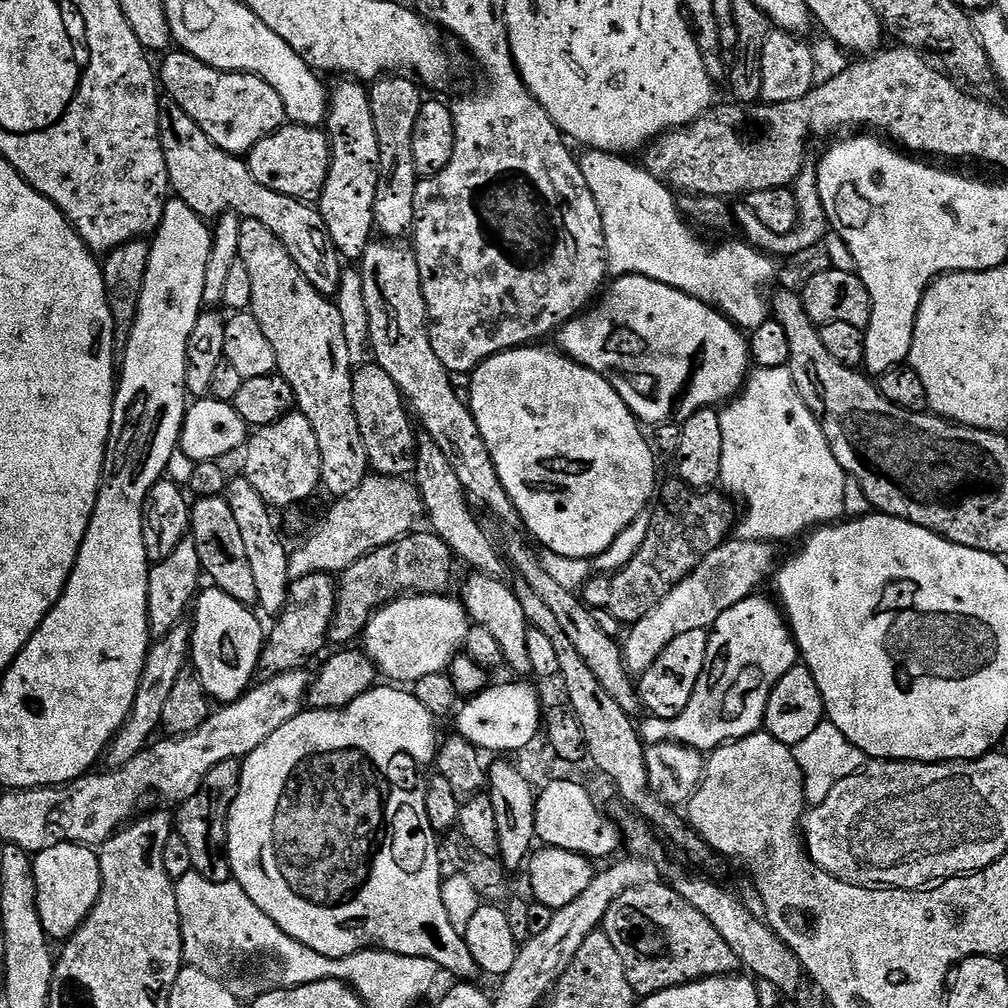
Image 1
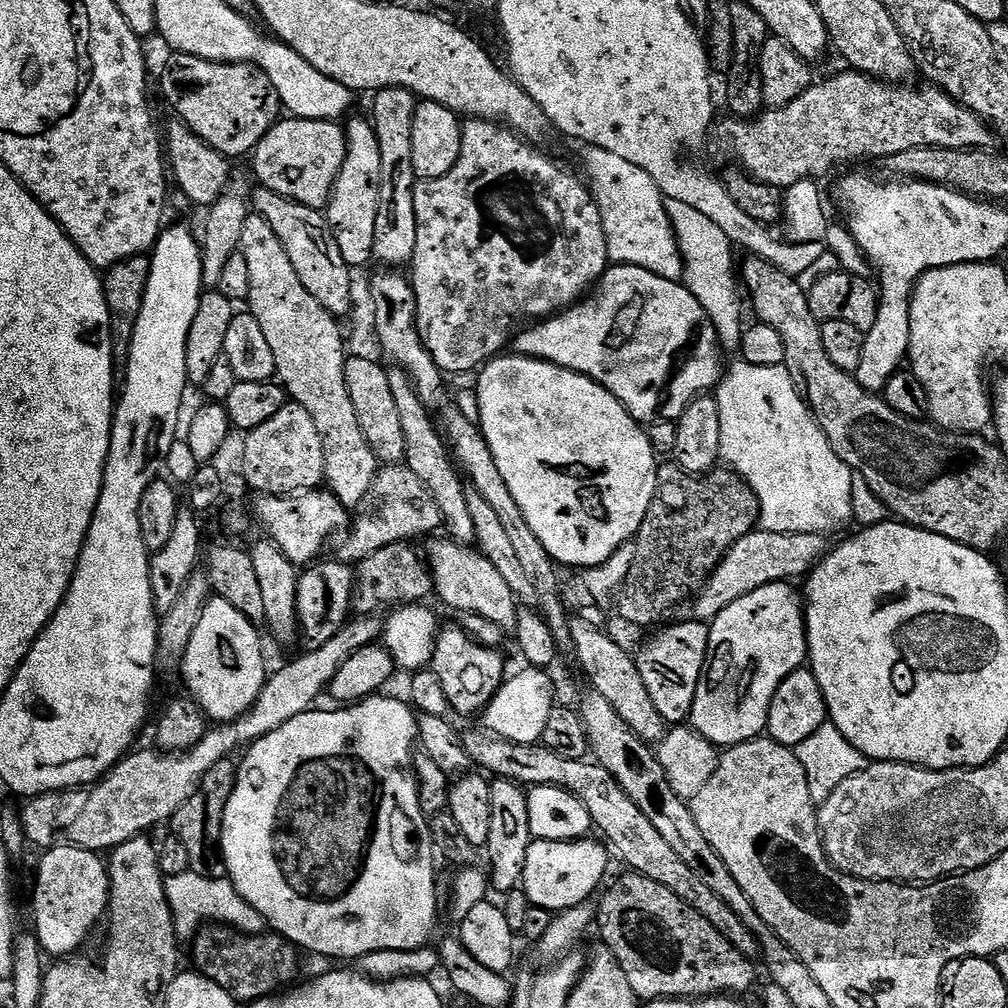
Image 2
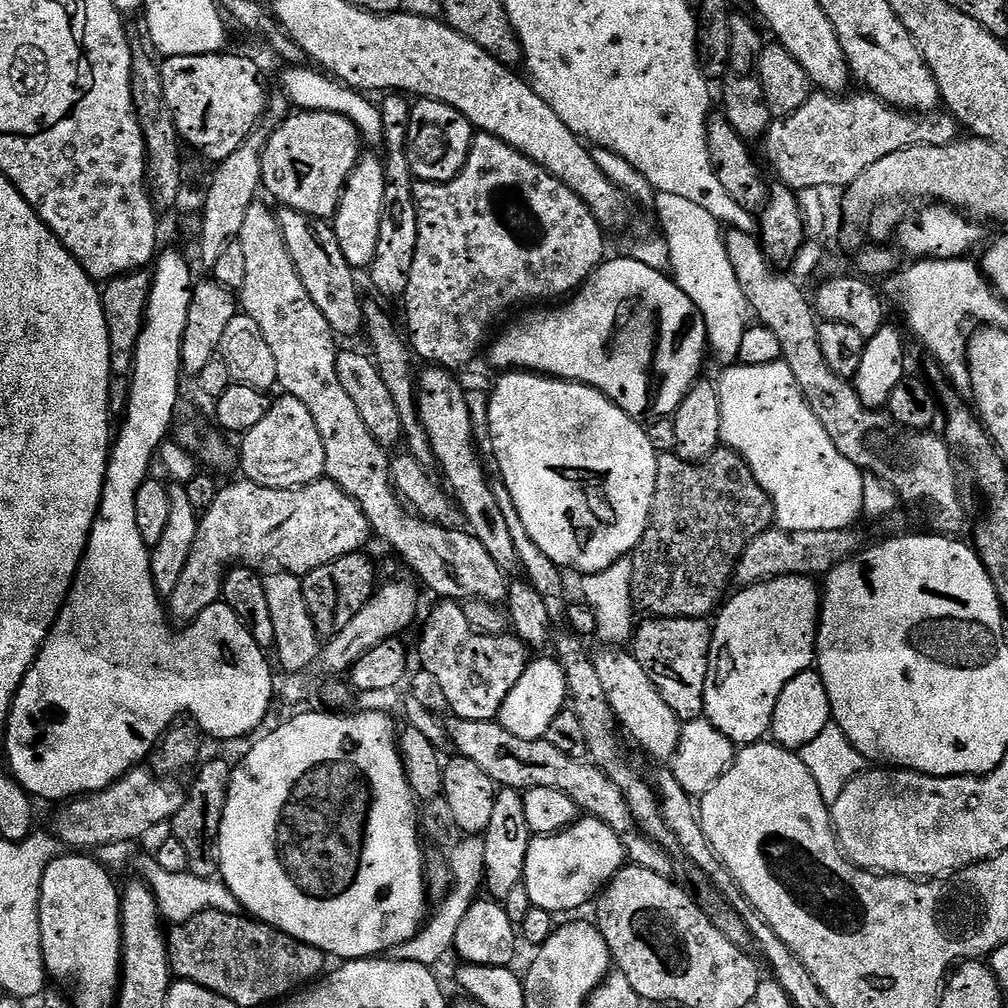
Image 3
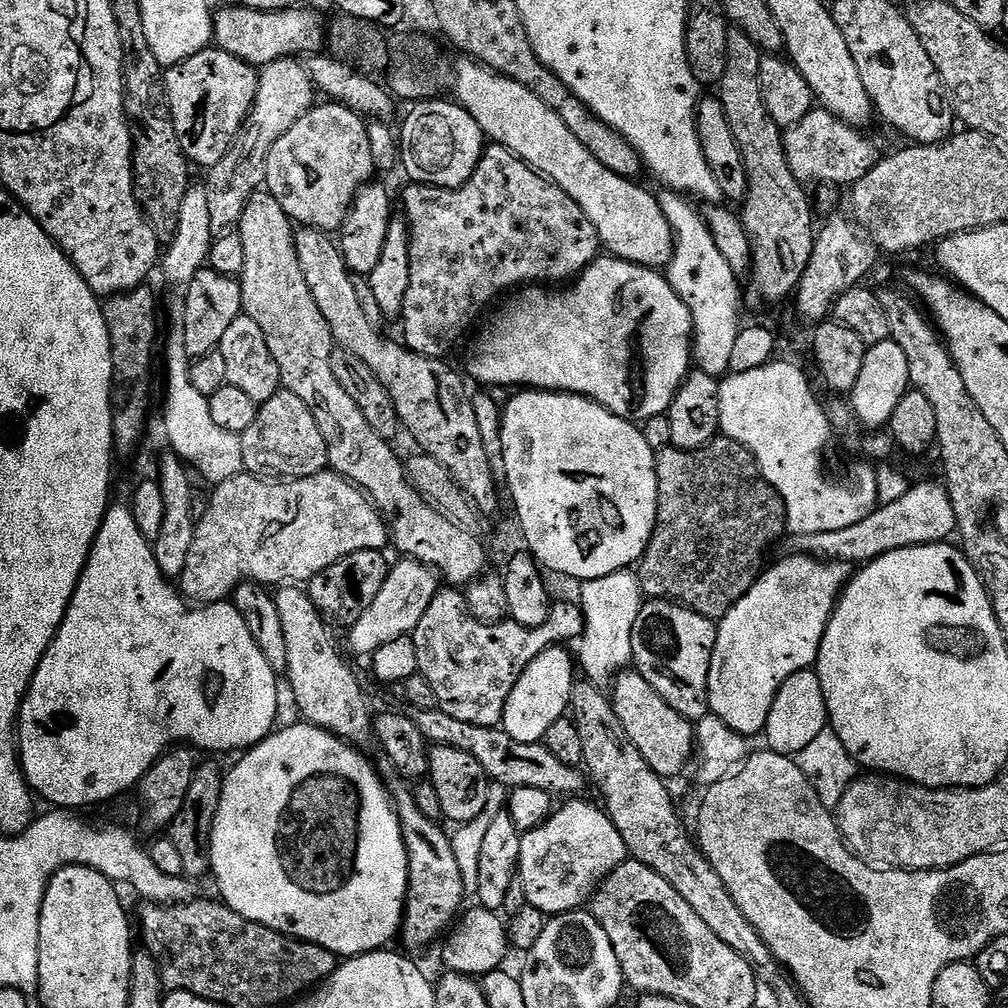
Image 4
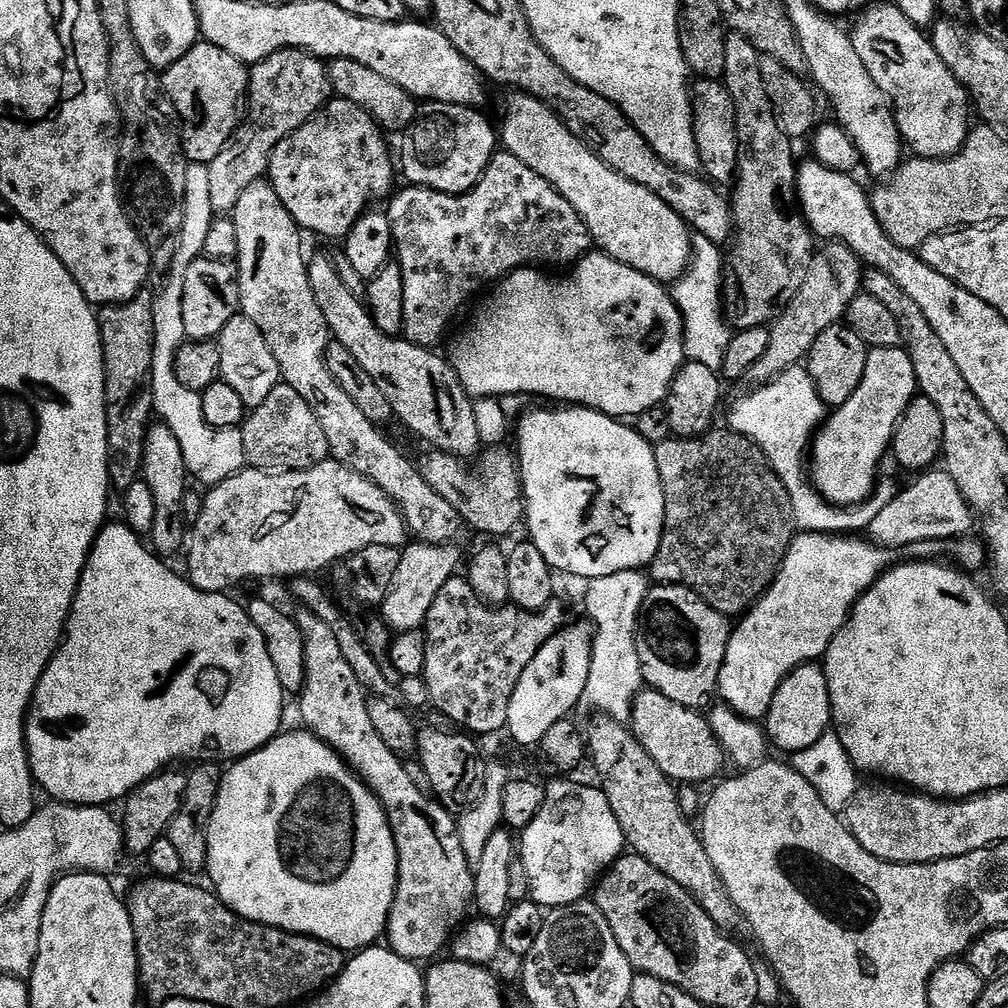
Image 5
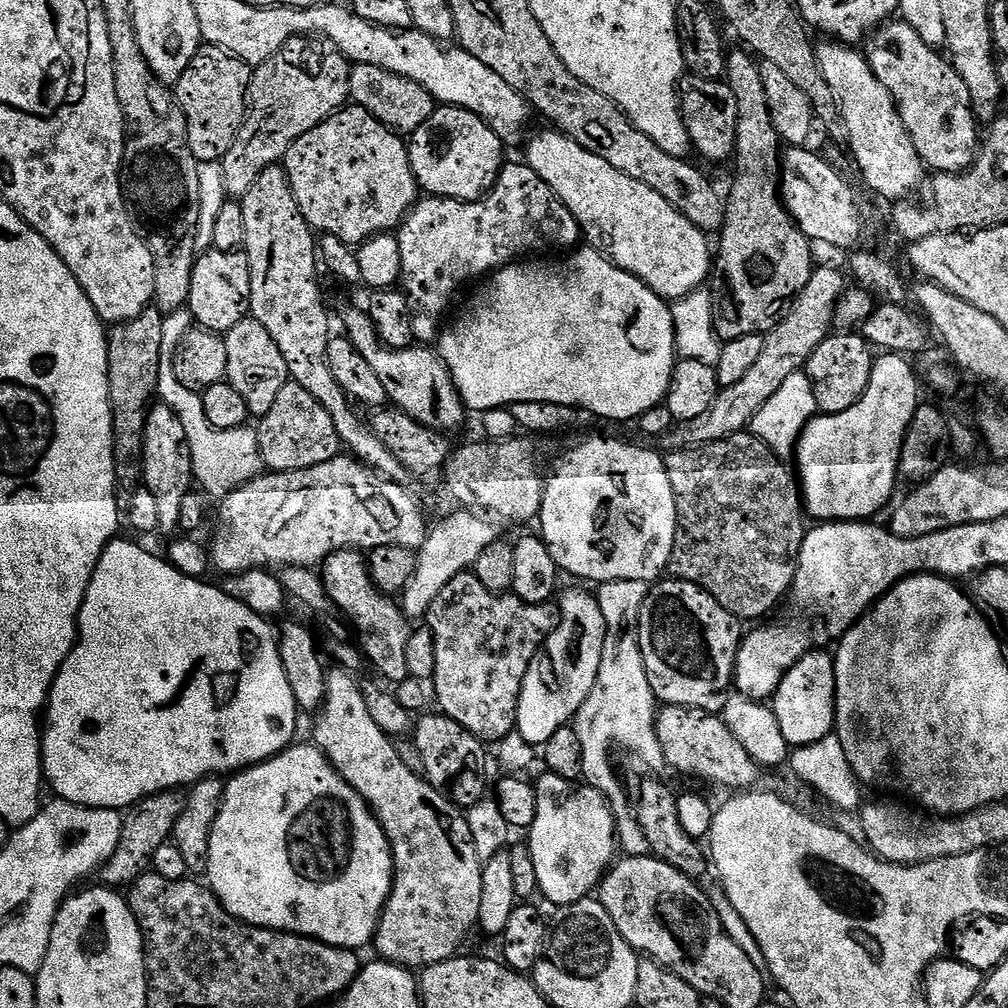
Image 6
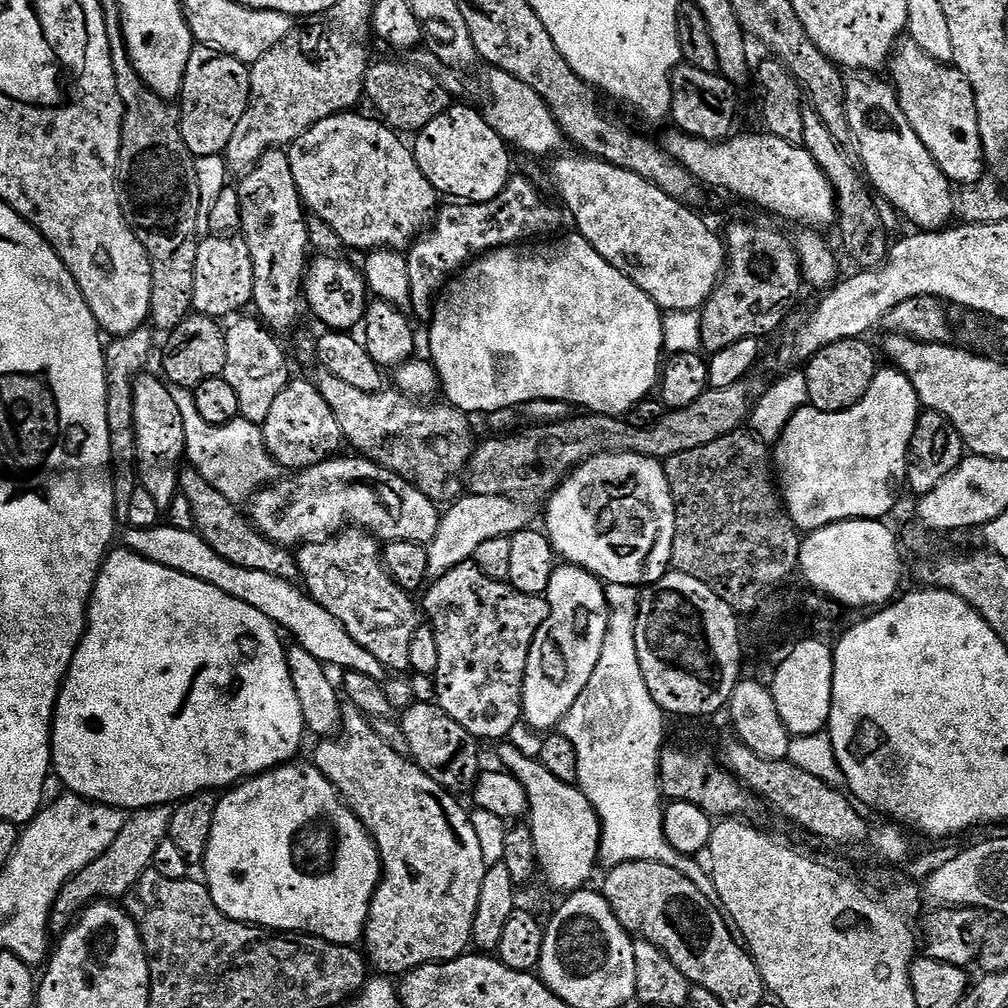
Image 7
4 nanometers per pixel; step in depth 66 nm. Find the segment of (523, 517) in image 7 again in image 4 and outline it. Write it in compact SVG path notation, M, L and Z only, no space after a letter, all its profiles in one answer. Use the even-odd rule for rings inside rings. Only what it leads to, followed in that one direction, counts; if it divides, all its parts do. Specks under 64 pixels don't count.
M400 558L397 564L395 561L388 569L386 582L382 582L378 598L370 602L370 610L366 610L366 614L362 614L362 618L358 618L358 622L347 629L349 650L356 656L371 658L379 648L386 646L386 642L411 636L434 602L438 591L436 580L438 581L437 573L422 562L407 558Z

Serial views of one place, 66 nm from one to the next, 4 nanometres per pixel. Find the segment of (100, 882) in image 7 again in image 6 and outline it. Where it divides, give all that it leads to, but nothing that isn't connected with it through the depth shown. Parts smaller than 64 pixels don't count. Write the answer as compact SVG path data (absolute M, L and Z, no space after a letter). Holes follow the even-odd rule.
M179 791L159 792L156 796L148 796L139 804L127 809L123 817L124 825L118 842L118 850L114 850L111 858L99 869L98 876L101 876L103 883L108 886L120 886L125 884L131 886L136 883L139 876L149 871L154 850L158 846L169 843L172 838L172 831L178 822L178 818L184 809L184 800Z

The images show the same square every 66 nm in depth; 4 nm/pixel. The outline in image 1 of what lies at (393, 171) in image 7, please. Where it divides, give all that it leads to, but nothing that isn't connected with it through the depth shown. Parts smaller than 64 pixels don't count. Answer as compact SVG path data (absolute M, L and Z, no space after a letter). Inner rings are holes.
M291 122L285 123L274 134L262 138L262 142L255 144L246 156L250 174L254 174L262 186L270 186L270 190L278 194L286 194L305 202L315 201L319 197L331 161L332 145L320 128L308 128L304 124Z

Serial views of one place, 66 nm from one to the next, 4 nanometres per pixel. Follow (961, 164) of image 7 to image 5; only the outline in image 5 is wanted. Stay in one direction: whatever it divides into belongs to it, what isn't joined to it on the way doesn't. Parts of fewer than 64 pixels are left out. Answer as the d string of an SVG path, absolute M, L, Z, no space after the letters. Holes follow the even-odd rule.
M895 2L873 3L872 7L863 9L856 18L856 25L850 28L854 50L858 50L858 58L862 58L870 78L874 78L874 86L880 88L891 105L901 141L907 147L909 144L917 157L925 156L931 160L941 160L959 152L970 131L970 102L963 86L954 78L950 66L938 58L938 50L934 50L931 39L914 22L910 22L902 10L898 10Z

